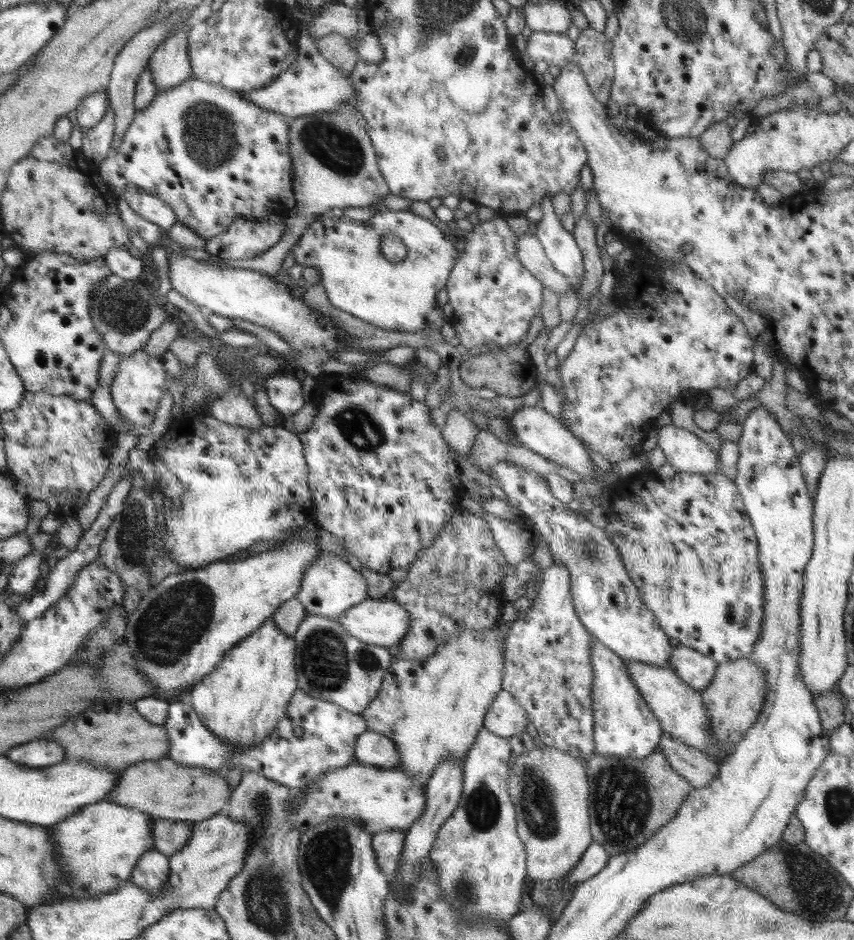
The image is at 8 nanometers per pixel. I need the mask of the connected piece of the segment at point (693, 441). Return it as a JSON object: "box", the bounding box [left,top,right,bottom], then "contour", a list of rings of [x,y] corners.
{"box":[657,424,720,474],"contour":[[[670,424],[660,427],[659,431],[657,448],[664,452],[667,463],[678,471],[702,474],[720,472],[719,456],[690,429]]]}

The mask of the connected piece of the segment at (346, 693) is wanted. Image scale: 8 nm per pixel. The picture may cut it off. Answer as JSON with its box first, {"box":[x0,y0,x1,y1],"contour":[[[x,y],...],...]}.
{"box":[293,616,395,714],"contour":[[[306,616],[293,637],[296,639],[294,669],[298,689],[356,714],[366,710],[374,700],[384,673],[395,660],[387,647],[365,644],[350,635],[338,621],[324,616]]]}

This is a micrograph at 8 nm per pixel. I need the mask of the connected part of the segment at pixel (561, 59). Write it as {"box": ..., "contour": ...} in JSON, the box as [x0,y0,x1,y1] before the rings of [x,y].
{"box":[523,31,575,68],"contour":[[[533,31],[527,33],[526,39],[526,49],[523,55],[535,63],[544,60],[549,65],[562,68],[568,59],[575,59],[574,42],[565,33]]]}

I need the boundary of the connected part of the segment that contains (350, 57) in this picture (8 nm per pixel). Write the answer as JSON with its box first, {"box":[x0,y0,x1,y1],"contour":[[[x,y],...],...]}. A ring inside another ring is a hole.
{"box":[315,33,360,75],"contour":[[[329,33],[320,37],[315,41],[315,44],[320,54],[330,64],[340,69],[342,73],[350,75],[354,66],[360,61],[360,55],[348,42],[350,42],[350,39],[346,39],[340,33]]]}

